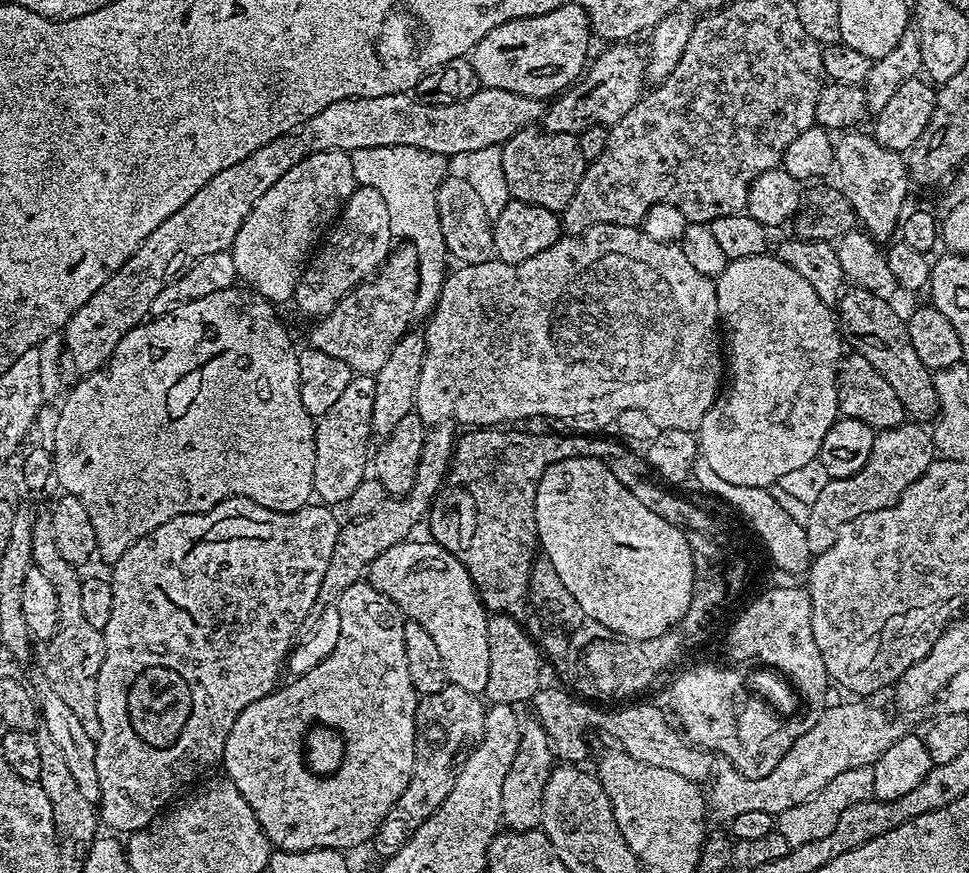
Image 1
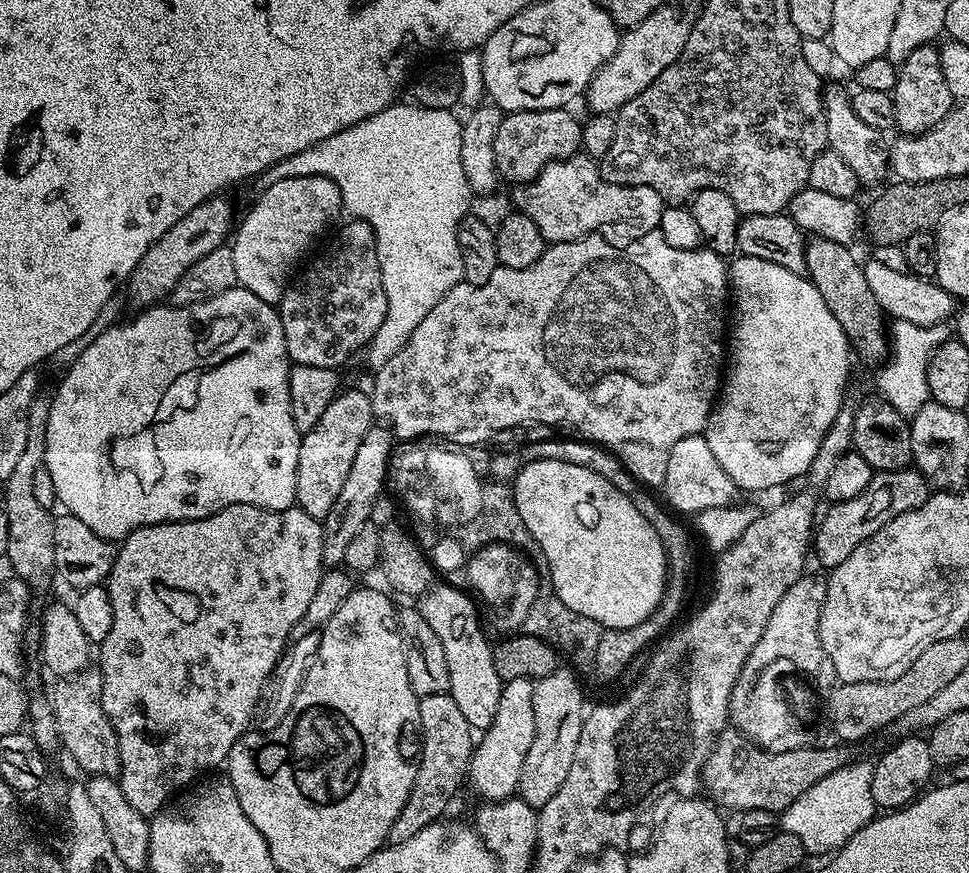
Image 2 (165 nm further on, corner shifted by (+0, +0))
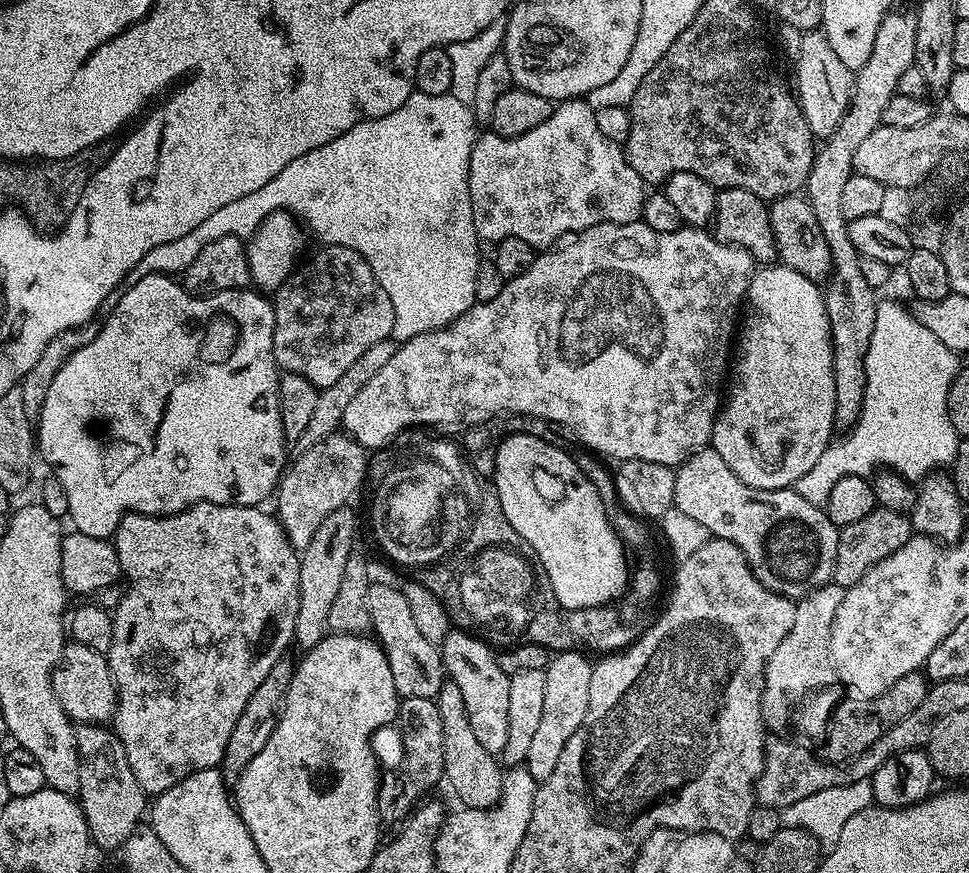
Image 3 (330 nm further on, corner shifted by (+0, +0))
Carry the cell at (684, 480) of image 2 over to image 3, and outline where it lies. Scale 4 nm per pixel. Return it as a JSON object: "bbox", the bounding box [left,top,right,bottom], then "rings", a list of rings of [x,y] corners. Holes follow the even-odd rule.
{"bbox":[673,446,840,601],"rings":[[[710,446],[699,448],[690,459],[676,468],[673,502],[678,510],[682,510],[682,514],[706,526],[709,537],[734,542],[734,546],[742,550],[754,578],[758,578],[758,582],[762,582],[762,586],[774,594],[798,601],[832,579],[838,558],[840,529],[830,522],[827,511],[821,505],[806,502],[806,498],[792,488],[762,490],[746,486],[746,482],[742,482],[742,478],[738,478],[738,474],[734,474],[726,462],[722,462],[722,454]]]}

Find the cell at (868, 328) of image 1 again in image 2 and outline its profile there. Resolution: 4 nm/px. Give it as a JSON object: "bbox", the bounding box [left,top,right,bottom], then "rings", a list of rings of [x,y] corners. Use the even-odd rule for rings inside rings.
{"bbox":[806,236,890,365],"rings":[[[812,236],[806,243],[806,273],[812,285],[822,294],[822,302],[830,306],[830,314],[838,318],[846,334],[851,351],[864,360],[879,365],[889,355],[890,340],[886,335],[886,317],[878,306],[878,298],[866,283],[864,264],[856,261],[853,249],[847,244],[830,242],[830,238]]]}

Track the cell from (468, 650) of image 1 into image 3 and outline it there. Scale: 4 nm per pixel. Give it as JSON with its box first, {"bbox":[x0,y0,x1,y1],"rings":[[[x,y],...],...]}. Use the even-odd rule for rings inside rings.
{"bbox":[439,630,510,757],"rings":[[[450,630],[439,650],[447,679],[458,686],[462,702],[466,702],[466,718],[470,718],[470,727],[478,737],[478,743],[489,754],[499,757],[506,750],[508,737],[510,682],[502,666],[498,666],[497,653],[479,635],[468,630]]]}

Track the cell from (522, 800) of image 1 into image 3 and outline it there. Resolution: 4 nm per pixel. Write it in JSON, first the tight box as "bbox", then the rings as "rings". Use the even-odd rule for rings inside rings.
{"bbox":[523,651,593,782],"rings":[[[557,651],[549,659],[548,667],[544,669],[546,691],[542,705],[542,719],[523,762],[523,767],[527,768],[528,773],[538,782],[554,774],[562,749],[565,748],[566,742],[570,742],[570,734],[574,734],[574,730],[582,726],[582,718],[586,718],[586,706],[590,706],[590,674],[593,661],[583,651],[570,651]]]}

